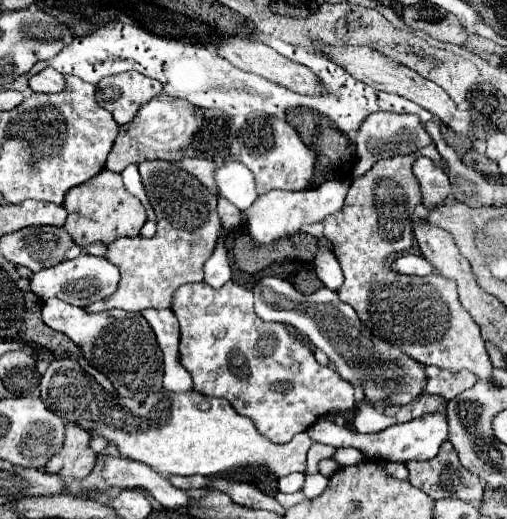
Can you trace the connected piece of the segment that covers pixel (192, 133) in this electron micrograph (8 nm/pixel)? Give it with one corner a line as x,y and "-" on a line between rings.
159,94
155,100
143,104
133,122
119,126
119,134
107,158
107,170
123,172
129,164
143,160
169,160
175,158
209,158
213,162
225,162
231,156
231,130
225,118
207,118
199,108
187,100

